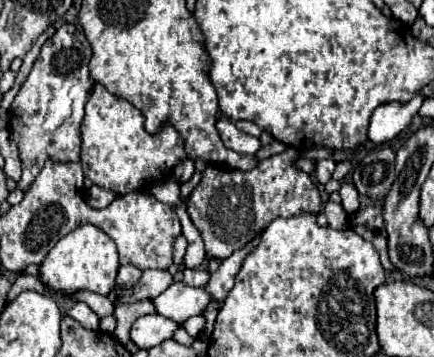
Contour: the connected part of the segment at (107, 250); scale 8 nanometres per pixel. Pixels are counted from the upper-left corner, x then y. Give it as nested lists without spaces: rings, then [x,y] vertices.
[[[80,225],[78,229],[64,235],[46,255],[40,265],[40,281],[50,285],[52,291],[74,295],[78,291],[94,291],[100,295],[108,295],[114,289],[116,273],[118,273],[118,251],[114,241],[94,225]]]

